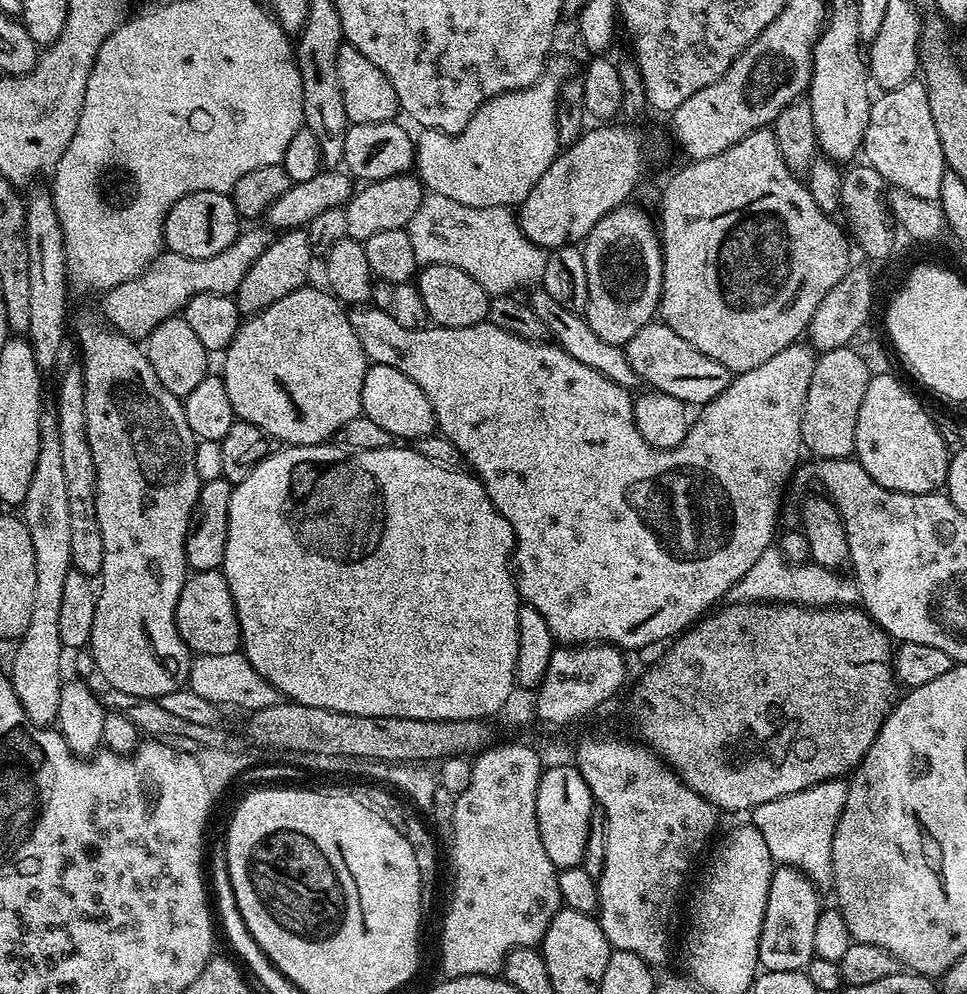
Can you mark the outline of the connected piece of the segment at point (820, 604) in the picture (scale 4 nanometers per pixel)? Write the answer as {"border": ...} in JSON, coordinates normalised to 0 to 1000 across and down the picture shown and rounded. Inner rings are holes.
{"border":[[[801,550],[793,551],[767,577],[760,595],[765,596],[764,603],[769,606],[806,606],[808,608],[829,608],[832,612],[858,612],[861,610],[881,610],[889,603],[889,594],[880,582],[872,584],[859,571],[848,571],[841,565],[823,567],[820,571],[811,571],[811,559],[802,555]]]}

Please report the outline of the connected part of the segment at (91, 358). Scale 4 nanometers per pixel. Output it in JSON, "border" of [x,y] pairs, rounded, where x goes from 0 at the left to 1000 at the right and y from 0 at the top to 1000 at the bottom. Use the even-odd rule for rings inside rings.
{"border":[[[87,318],[83,327],[79,330],[79,338],[83,341],[83,358],[87,361],[85,373],[87,376],[87,399],[89,400],[89,437],[93,457],[97,457],[97,473],[99,474],[99,516],[101,517],[101,533],[105,537],[105,549],[108,550],[108,564],[101,580],[101,599],[99,601],[99,613],[97,614],[97,634],[93,645],[93,657],[103,680],[109,684],[109,689],[118,694],[126,694],[126,698],[146,700],[147,702],[164,702],[183,696],[191,691],[194,686],[194,670],[196,657],[192,646],[184,638],[182,629],[182,611],[184,610],[184,598],[188,598],[188,590],[196,578],[196,572],[192,565],[192,533],[196,529],[196,517],[201,513],[201,505],[205,505],[208,484],[205,481],[205,473],[201,470],[201,453],[204,441],[196,433],[196,425],[192,425],[190,407],[187,399],[176,396],[163,384],[163,376],[159,376],[159,368],[155,368],[152,353],[142,343],[134,342],[115,329],[103,330],[104,323],[95,318]]]}

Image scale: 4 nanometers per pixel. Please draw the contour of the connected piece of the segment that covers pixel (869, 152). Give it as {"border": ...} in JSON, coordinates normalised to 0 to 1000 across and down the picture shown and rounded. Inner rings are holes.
{"border":[[[951,78],[938,80],[919,93],[911,92],[902,103],[900,119],[896,123],[896,135],[891,157],[914,180],[915,186],[932,189],[949,199],[968,203],[976,189],[978,166],[974,155],[974,143],[970,143],[970,131],[966,131],[966,119],[962,116],[962,99]]]}

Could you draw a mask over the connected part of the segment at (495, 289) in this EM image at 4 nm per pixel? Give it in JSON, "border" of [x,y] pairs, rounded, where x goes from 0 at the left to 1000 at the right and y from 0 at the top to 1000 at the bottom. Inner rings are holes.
{"border":[[[457,195],[440,196],[436,207],[432,207],[428,215],[422,238],[428,247],[431,267],[474,268],[474,272],[482,272],[482,276],[486,276],[486,280],[490,280],[490,284],[494,284],[494,288],[498,288],[506,299],[524,298],[533,295],[533,290],[545,291],[547,288],[557,287],[567,263],[567,254],[544,239],[544,235],[538,230],[535,214],[529,209],[478,207],[478,203],[457,199]]]}

